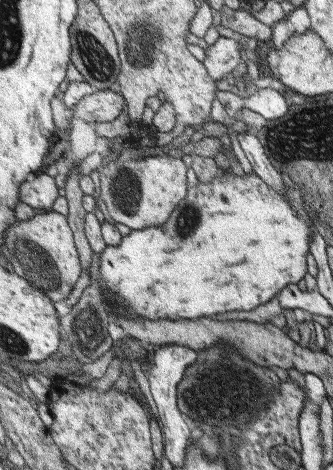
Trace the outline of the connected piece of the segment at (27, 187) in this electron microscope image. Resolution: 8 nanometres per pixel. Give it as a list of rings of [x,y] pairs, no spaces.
[[[48,173],[33,176],[25,181],[21,187],[21,201],[32,208],[43,208],[52,211],[57,199],[60,197],[60,188],[56,185],[56,176]]]

